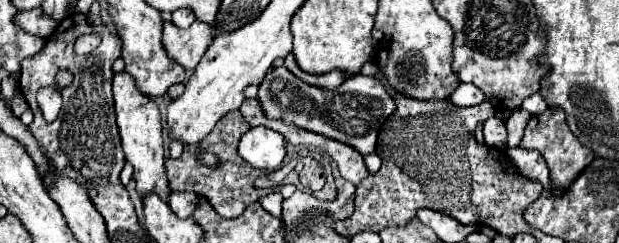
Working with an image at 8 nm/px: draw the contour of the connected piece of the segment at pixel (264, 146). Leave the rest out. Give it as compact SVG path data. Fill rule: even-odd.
M265 126L251 128L239 140L239 156L257 170L277 170L285 158L285 138Z

